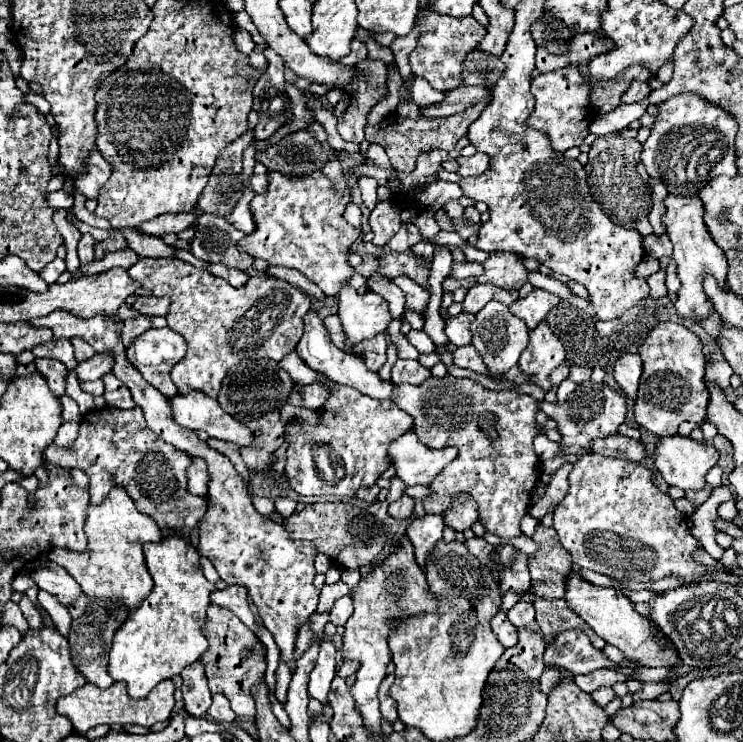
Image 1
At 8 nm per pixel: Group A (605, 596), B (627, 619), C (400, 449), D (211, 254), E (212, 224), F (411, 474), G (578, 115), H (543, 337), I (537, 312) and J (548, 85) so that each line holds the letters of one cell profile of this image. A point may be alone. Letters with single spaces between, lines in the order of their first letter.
A B
C F
D E
G J
H
I

